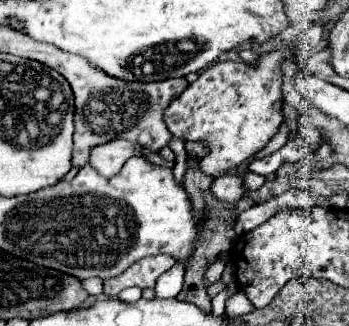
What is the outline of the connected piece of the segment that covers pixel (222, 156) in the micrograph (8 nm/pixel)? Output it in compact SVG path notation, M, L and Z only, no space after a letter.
M273 50L259 54L255 64L217 62L203 70L165 110L165 122L173 136L207 144L209 154L201 158L203 174L217 176L231 170L265 148L277 134L279 124L283 122L281 56L285 56L283 50Z

